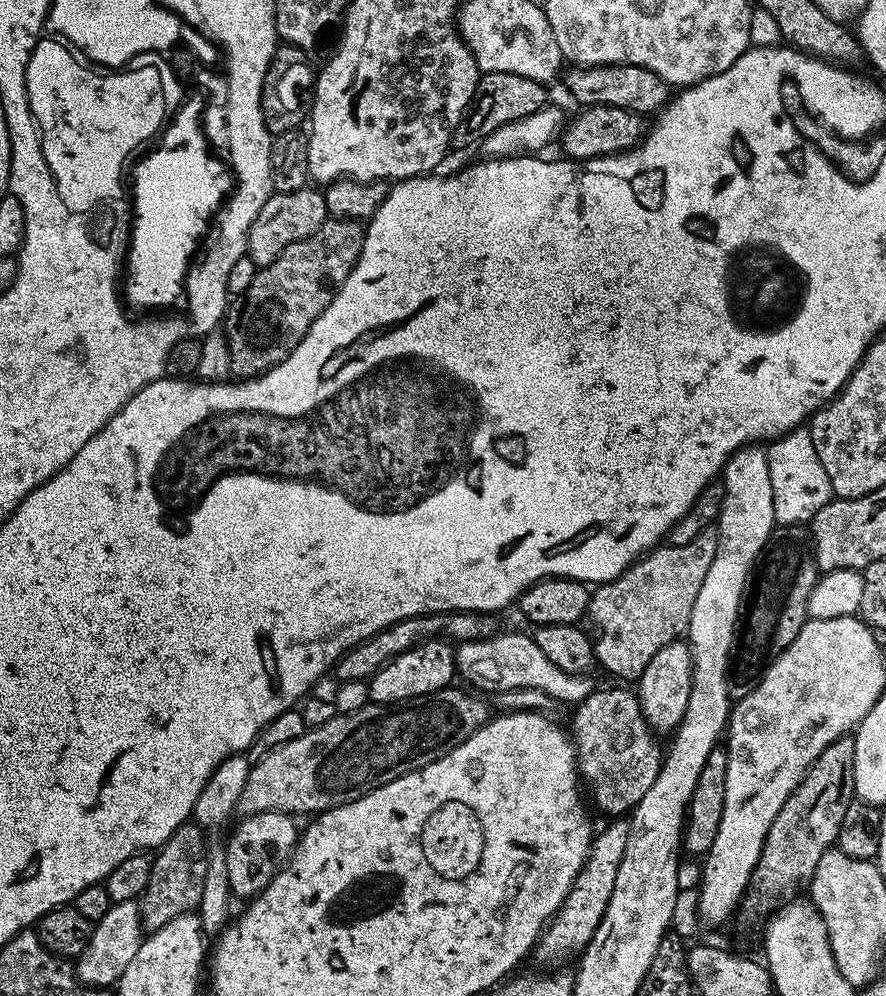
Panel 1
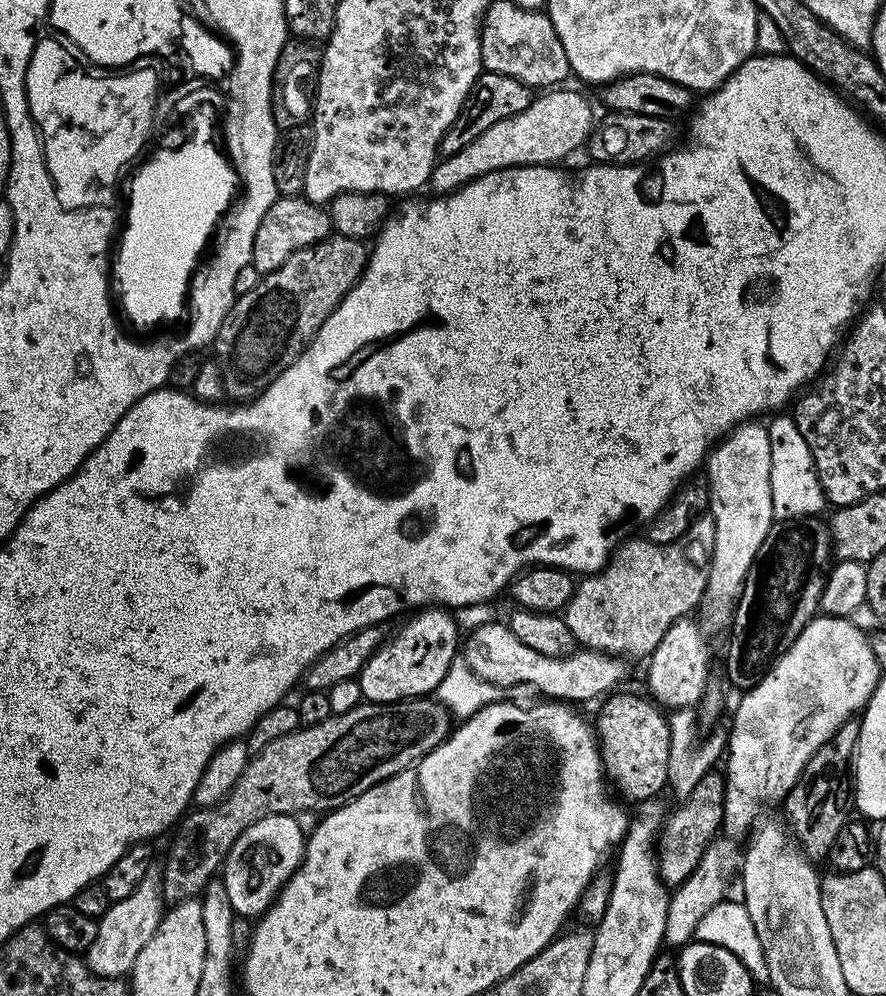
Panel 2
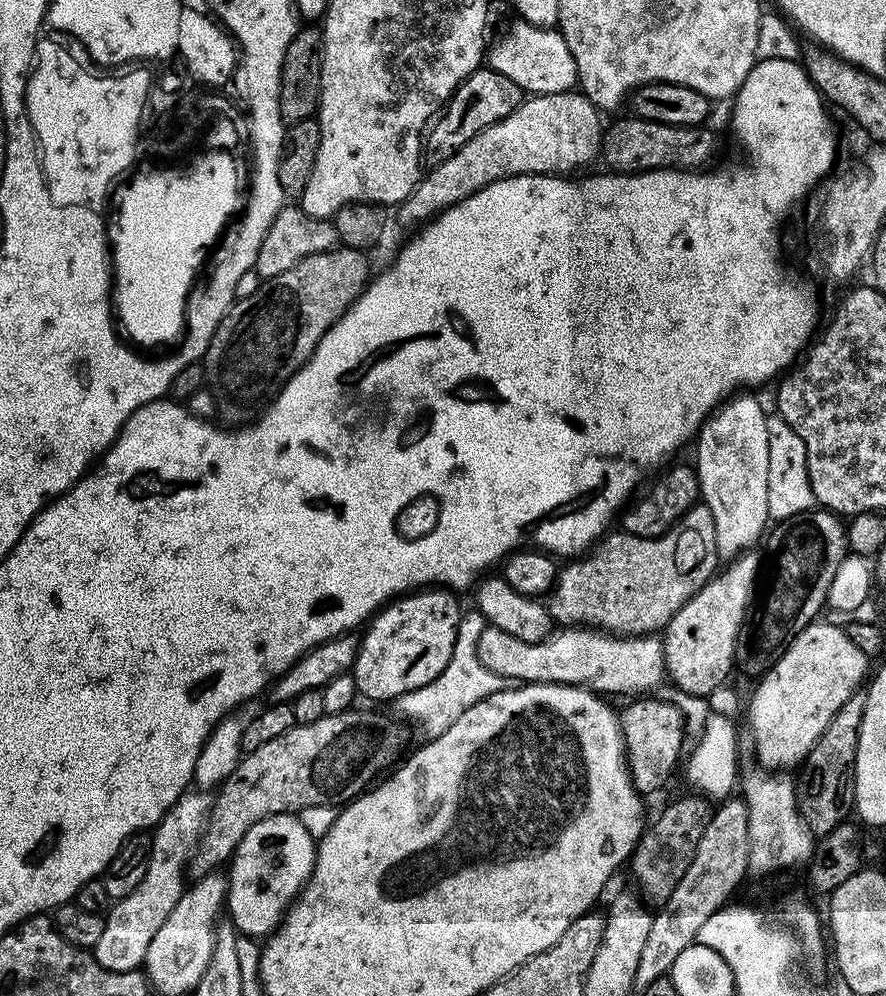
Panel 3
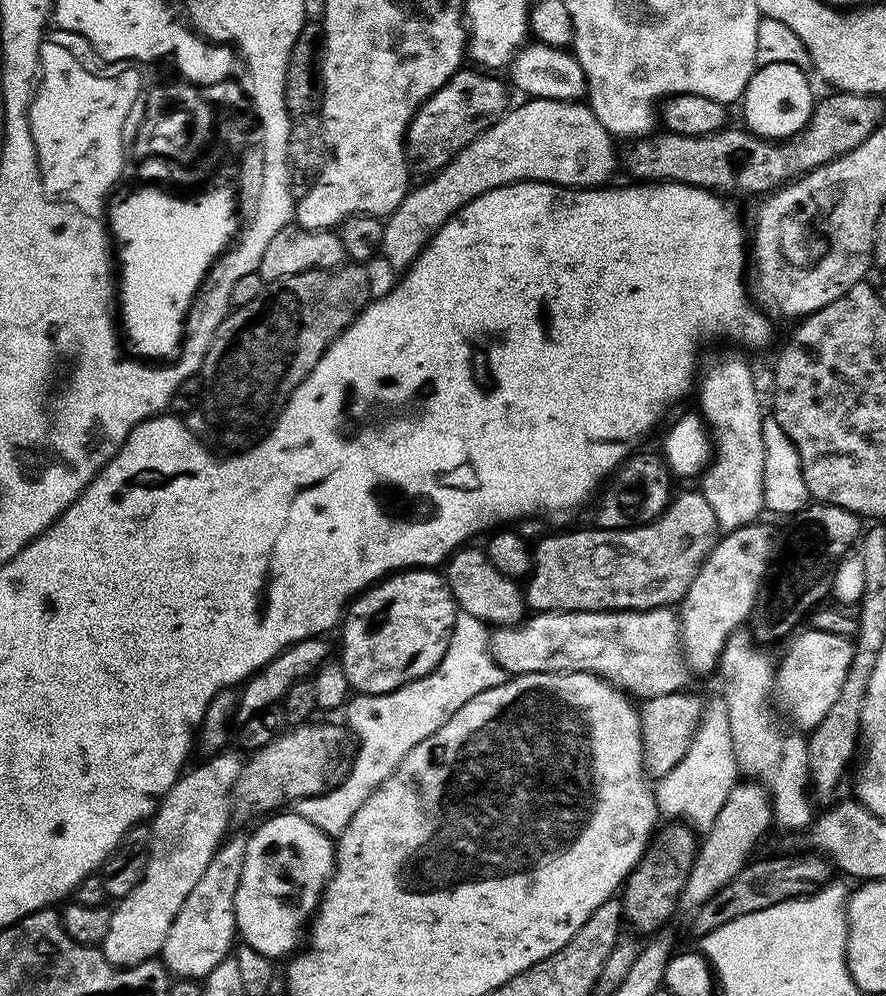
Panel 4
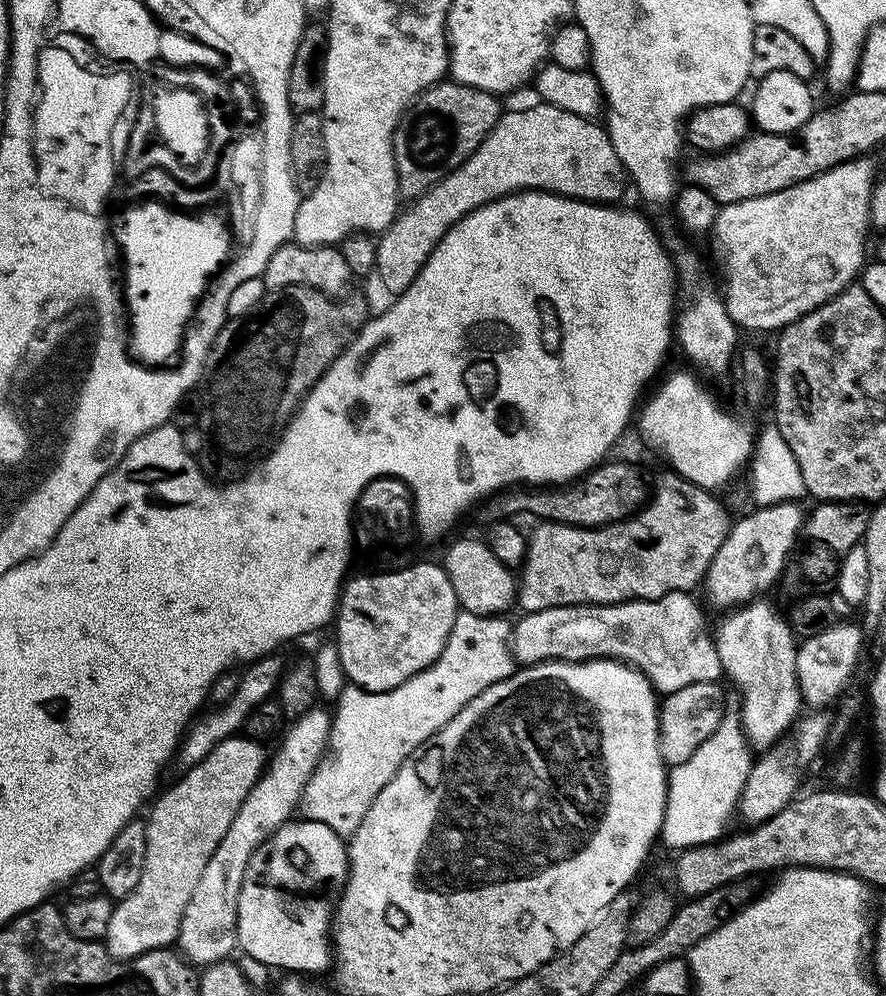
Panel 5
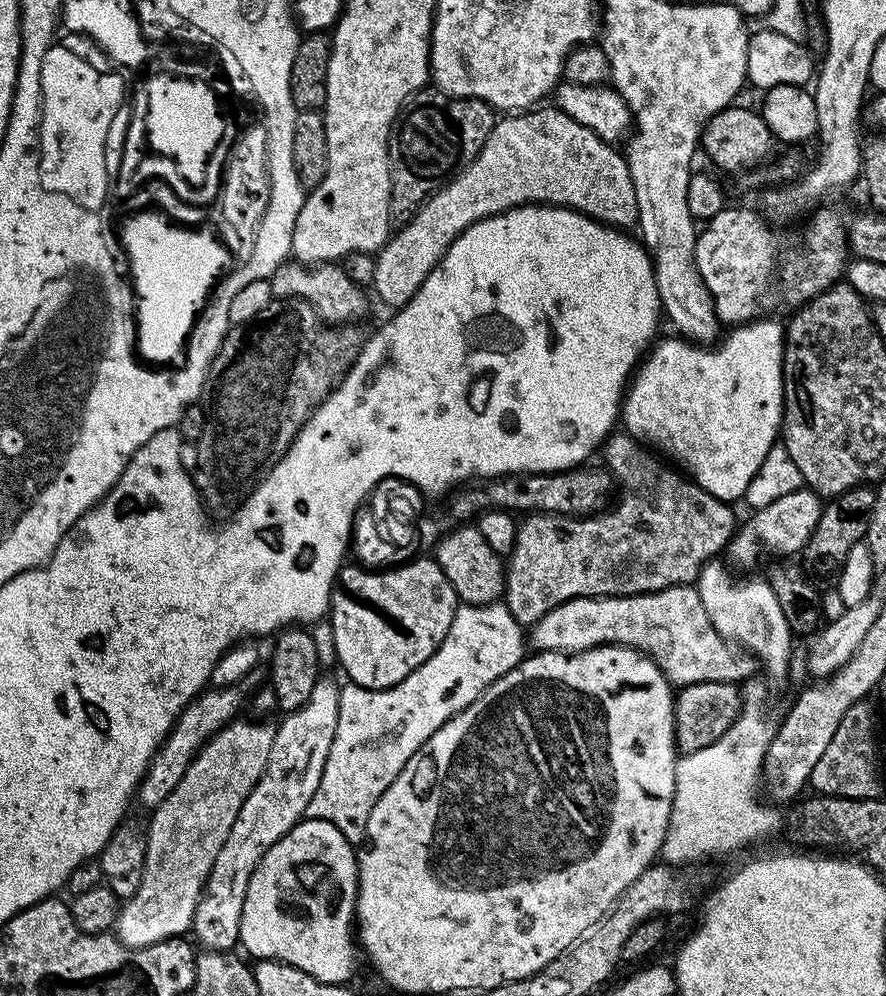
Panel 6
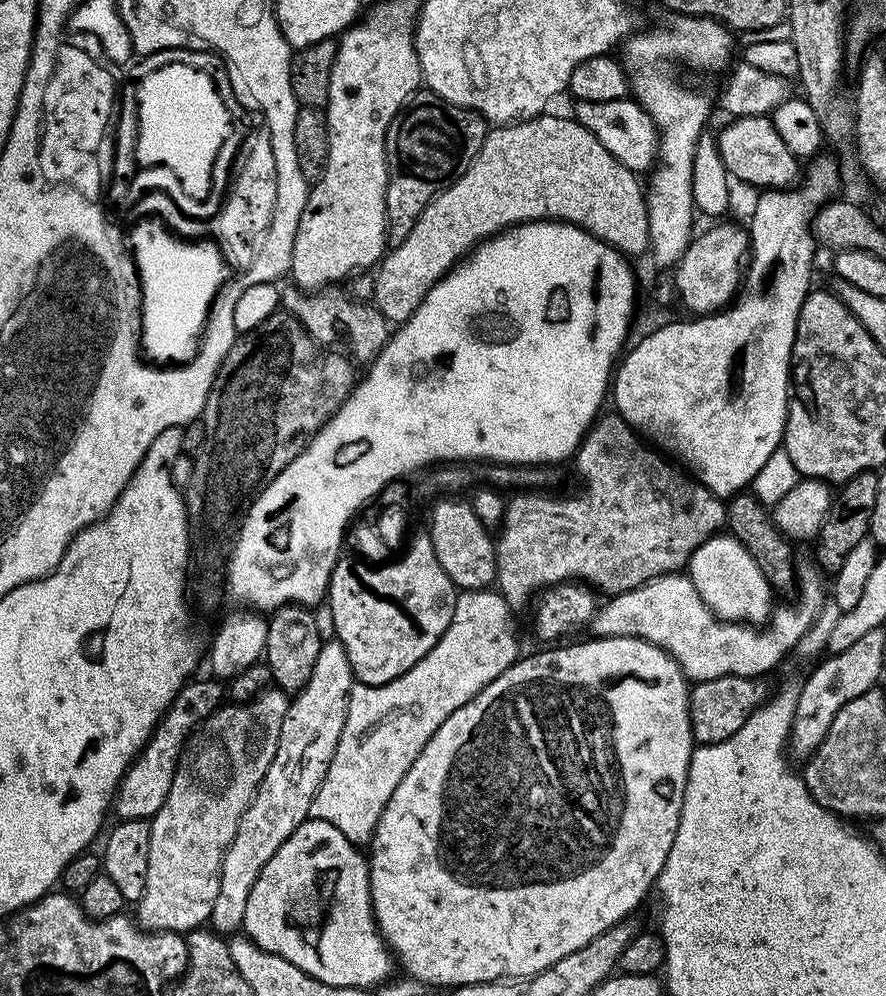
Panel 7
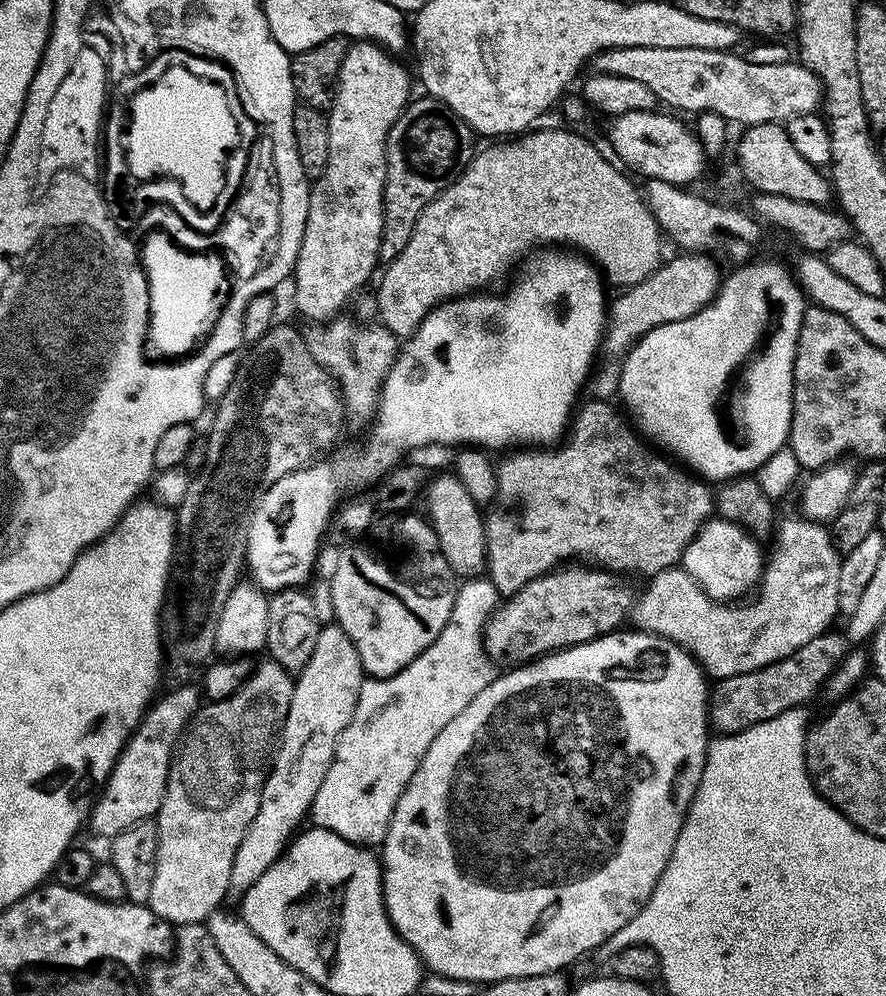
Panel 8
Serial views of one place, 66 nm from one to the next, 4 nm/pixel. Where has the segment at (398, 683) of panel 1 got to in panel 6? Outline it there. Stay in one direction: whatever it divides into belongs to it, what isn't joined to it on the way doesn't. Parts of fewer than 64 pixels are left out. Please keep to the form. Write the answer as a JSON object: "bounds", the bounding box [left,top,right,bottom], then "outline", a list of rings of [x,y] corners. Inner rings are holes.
{"bounds":[330,559,458,688],"outline":[[[409,559],[387,570],[344,566],[336,575],[336,586],[332,590],[330,605],[336,664],[344,667],[347,679],[351,683],[363,688],[392,688],[405,680],[414,670],[418,670],[422,662],[429,660],[446,638],[450,622],[454,622],[454,614],[458,607],[456,591],[454,586],[450,586],[446,574],[442,574],[442,570],[436,565],[435,559],[416,559]]]}

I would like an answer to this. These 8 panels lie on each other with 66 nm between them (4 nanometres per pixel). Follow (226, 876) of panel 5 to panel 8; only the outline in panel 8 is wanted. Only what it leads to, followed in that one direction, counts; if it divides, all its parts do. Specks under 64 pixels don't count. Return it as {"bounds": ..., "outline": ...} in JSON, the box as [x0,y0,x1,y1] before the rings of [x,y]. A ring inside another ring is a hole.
{"bounds":[230,626,366,894],"outline":[[[339,626],[321,627],[314,654],[310,654],[310,662],[306,662],[306,666],[295,677],[290,710],[280,731],[280,743],[272,758],[272,767],[268,769],[258,814],[254,814],[242,838],[242,846],[238,846],[238,854],[234,854],[230,882],[237,893],[242,894],[251,884],[258,882],[262,874],[266,874],[268,867],[284,853],[294,833],[311,813],[318,786],[322,786],[330,770],[336,740],[340,732],[346,730],[354,714],[365,678],[366,673],[360,664],[358,650],[354,650],[354,642],[350,642]]]}

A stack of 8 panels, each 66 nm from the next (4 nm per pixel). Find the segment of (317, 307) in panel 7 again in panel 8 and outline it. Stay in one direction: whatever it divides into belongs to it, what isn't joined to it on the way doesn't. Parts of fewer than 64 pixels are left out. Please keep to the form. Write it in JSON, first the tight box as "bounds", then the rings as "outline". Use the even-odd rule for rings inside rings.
{"bounds":[302,314,402,420],"outline":[[[341,314],[327,322],[313,323],[308,326],[308,329],[306,327],[303,329],[302,335],[310,354],[336,381],[347,415],[351,419],[353,416],[356,420],[364,420],[367,416],[369,419],[375,413],[376,404],[380,400],[380,392],[384,389],[386,374],[402,347],[398,337],[384,324],[379,322],[362,324],[358,320],[353,320],[348,314]]]}

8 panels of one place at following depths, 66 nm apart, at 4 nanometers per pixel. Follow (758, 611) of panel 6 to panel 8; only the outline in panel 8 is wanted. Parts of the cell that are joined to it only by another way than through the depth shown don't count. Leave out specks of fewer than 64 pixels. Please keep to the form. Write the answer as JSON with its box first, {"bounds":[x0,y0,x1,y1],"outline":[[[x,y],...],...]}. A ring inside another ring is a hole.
{"bounds":[682,518,766,602],"outline":[[[713,518],[702,525],[690,546],[686,546],[682,567],[711,600],[736,602],[747,597],[759,585],[764,574],[766,556],[763,551],[760,553],[760,548],[761,541],[748,529],[729,520]]]}

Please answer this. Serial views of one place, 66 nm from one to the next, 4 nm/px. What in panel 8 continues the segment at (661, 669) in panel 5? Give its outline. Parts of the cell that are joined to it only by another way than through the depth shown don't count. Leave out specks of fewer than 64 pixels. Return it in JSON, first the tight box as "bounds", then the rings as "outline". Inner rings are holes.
{"bounds":[630,516,842,680],"outline":[[[796,516],[789,520],[781,519],[775,525],[774,539],[771,541],[772,553],[767,553],[764,574],[760,577],[758,591],[755,593],[756,600],[749,599],[740,603],[711,600],[702,586],[698,586],[698,582],[694,582],[694,578],[690,578],[683,567],[677,566],[662,570],[647,581],[648,589],[641,596],[639,593],[635,597],[630,613],[631,623],[636,623],[633,625],[639,631],[652,632],[679,644],[692,653],[692,657],[700,663],[709,677],[716,680],[746,674],[794,654],[794,650],[806,646],[810,638],[818,638],[818,634],[833,627],[832,619],[837,619],[840,610],[838,570],[842,559],[831,531],[823,523]]]}

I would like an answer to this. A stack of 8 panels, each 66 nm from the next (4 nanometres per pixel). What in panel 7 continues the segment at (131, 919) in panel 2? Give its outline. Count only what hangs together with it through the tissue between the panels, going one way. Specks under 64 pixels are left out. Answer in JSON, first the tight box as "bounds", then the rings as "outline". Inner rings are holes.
{"bounds":[134,686,289,934],"outline":[[[268,686],[251,697],[250,702],[225,703],[217,712],[207,716],[189,736],[184,751],[180,753],[174,786],[170,786],[162,810],[150,820],[150,866],[146,866],[146,890],[134,911],[141,928],[187,934],[211,921],[214,902],[218,898],[222,858],[230,842],[234,842],[238,822],[242,822],[242,814],[246,814],[262,778],[266,778],[270,762],[274,762],[278,738],[282,734],[282,718],[289,703],[289,693]]]}

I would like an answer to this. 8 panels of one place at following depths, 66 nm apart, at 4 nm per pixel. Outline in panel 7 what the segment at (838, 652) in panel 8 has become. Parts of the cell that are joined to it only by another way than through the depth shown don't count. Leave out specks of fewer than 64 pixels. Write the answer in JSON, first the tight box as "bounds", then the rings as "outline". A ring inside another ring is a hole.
{"bounds":[688,676,770,745],"outline":[[[723,676],[693,683],[688,697],[692,738],[697,745],[717,744],[742,730],[742,726],[762,707],[770,689],[760,678]]]}

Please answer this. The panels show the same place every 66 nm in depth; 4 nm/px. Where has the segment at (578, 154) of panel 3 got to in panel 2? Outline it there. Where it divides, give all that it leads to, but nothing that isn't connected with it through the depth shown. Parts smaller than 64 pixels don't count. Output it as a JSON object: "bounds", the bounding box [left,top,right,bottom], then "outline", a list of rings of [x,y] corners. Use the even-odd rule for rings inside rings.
{"bounds":[430,90,594,194],"outline":[[[548,90],[543,94],[537,95],[530,102],[530,106],[526,106],[526,110],[522,110],[522,114],[514,114],[510,118],[502,118],[502,122],[494,122],[494,126],[490,126],[490,130],[485,130],[483,134],[478,134],[478,138],[474,138],[474,142],[470,142],[470,146],[462,146],[462,150],[458,150],[458,154],[453,156],[445,156],[437,163],[436,167],[432,170],[432,179],[430,181],[430,188],[433,188],[433,193],[447,194],[454,192],[456,189],[461,188],[464,184],[468,184],[471,180],[477,180],[479,176],[485,176],[491,172],[497,172],[503,168],[521,168],[522,166],[530,166],[531,164],[547,164],[549,166],[559,165],[560,160],[564,160],[571,154],[575,148],[583,149],[588,143],[588,137],[592,135],[594,127],[594,119],[592,120],[592,108],[588,105],[588,100],[584,96],[579,96],[576,92],[560,92],[564,90]]]}

